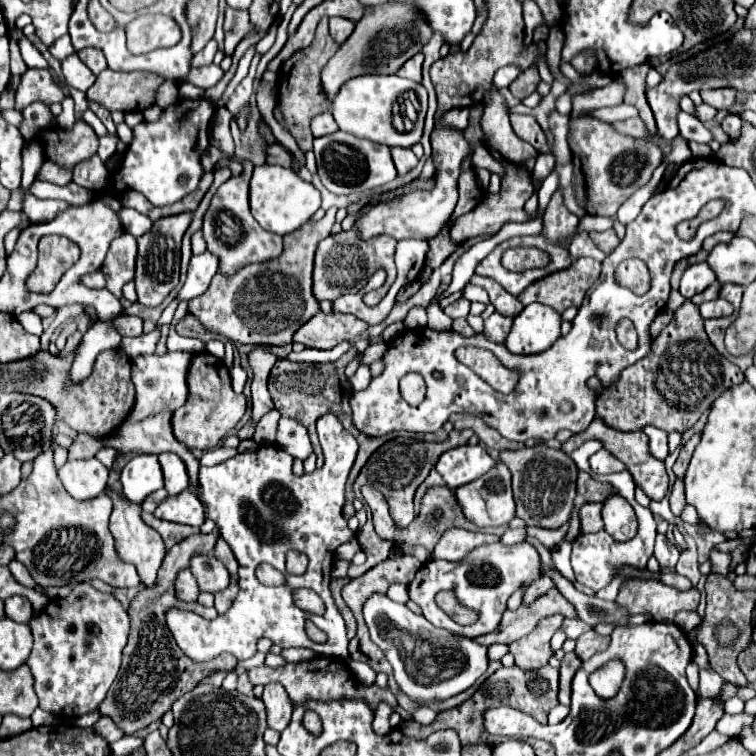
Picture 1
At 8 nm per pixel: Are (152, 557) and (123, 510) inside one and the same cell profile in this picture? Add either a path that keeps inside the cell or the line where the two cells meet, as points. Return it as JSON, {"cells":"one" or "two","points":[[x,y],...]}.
{"cells":"one","points":[[140,533]]}

